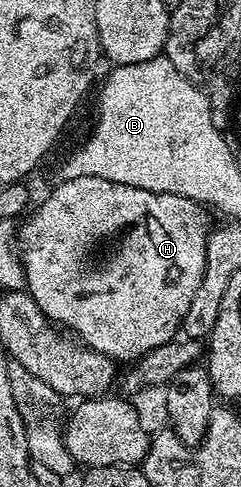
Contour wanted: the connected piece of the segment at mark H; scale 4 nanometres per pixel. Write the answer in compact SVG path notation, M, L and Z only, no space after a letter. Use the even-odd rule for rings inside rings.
M82 174L59 183L39 204L38 211L36 206L21 223L16 234L26 273L25 289L38 307L51 322L61 324L67 331L75 330L70 332L90 349L115 360L137 360L152 348L175 341L188 304L192 304L192 296L196 296L204 276L208 225L203 207L184 196L148 192L100 180L100 176Z

